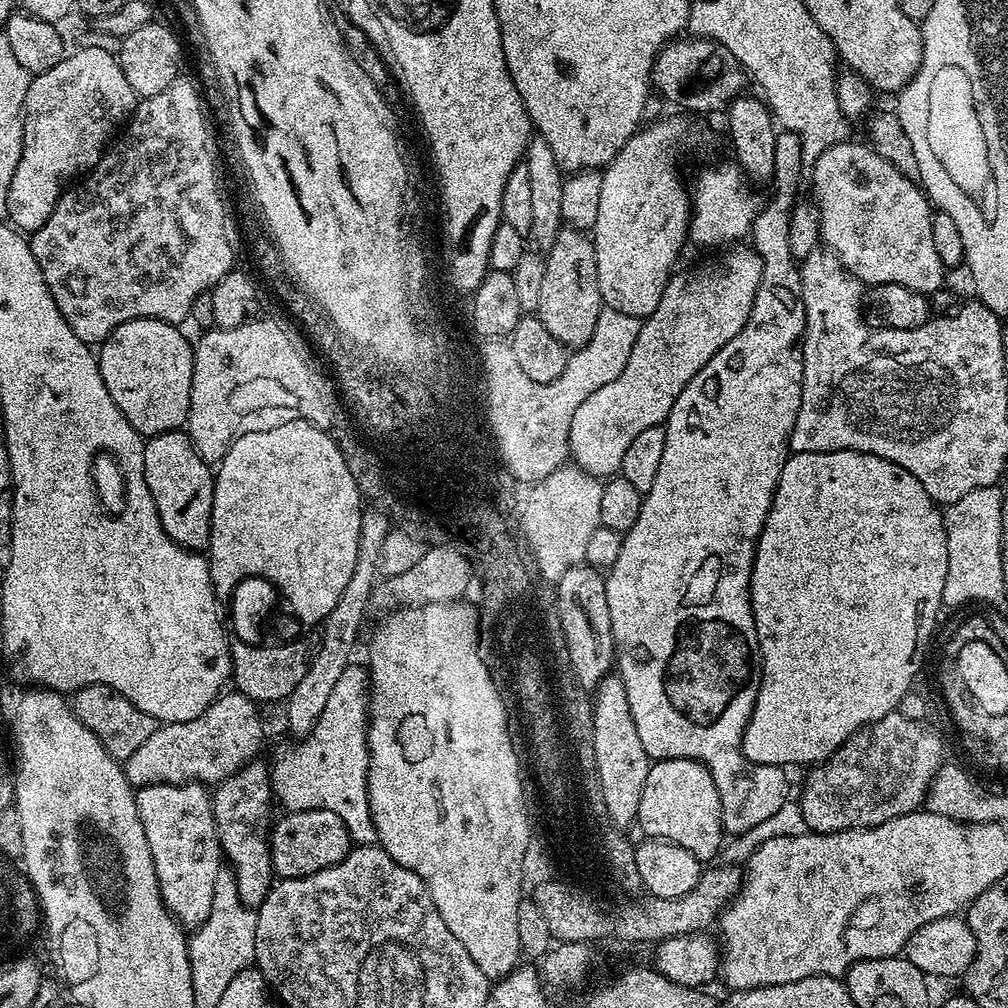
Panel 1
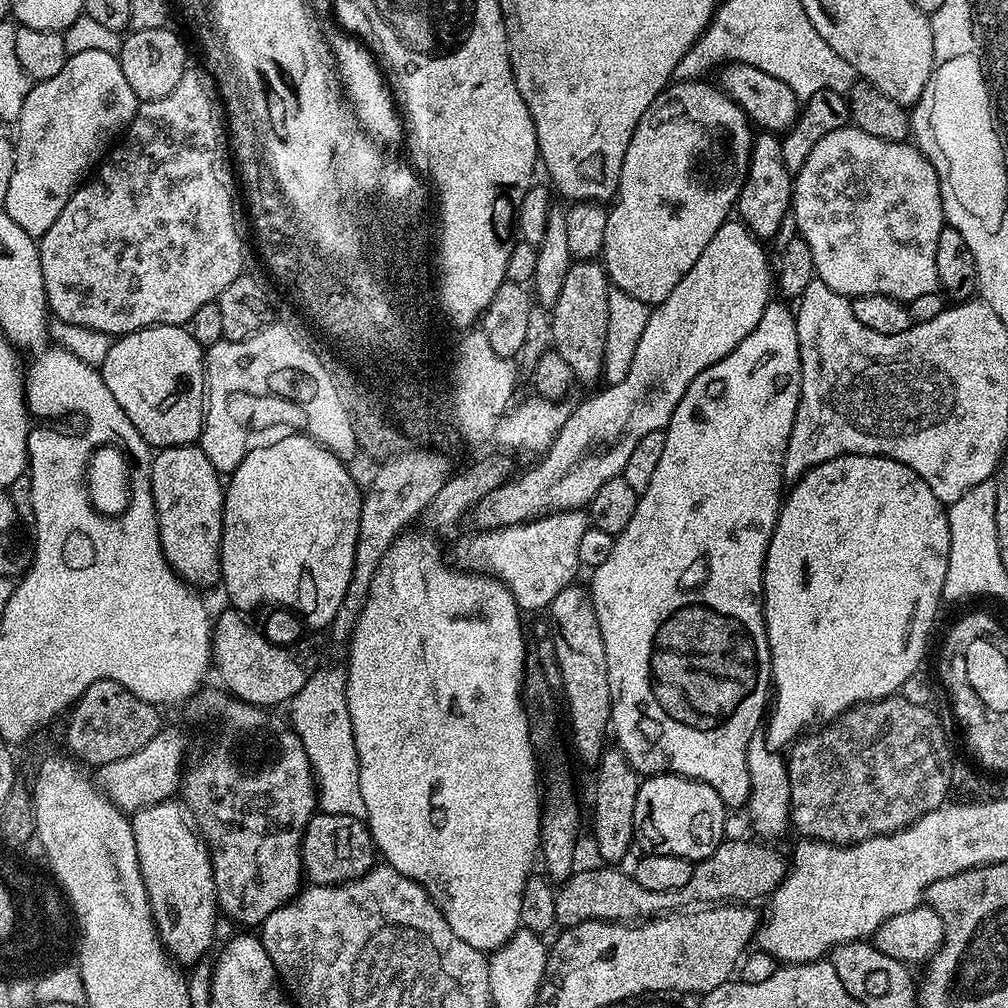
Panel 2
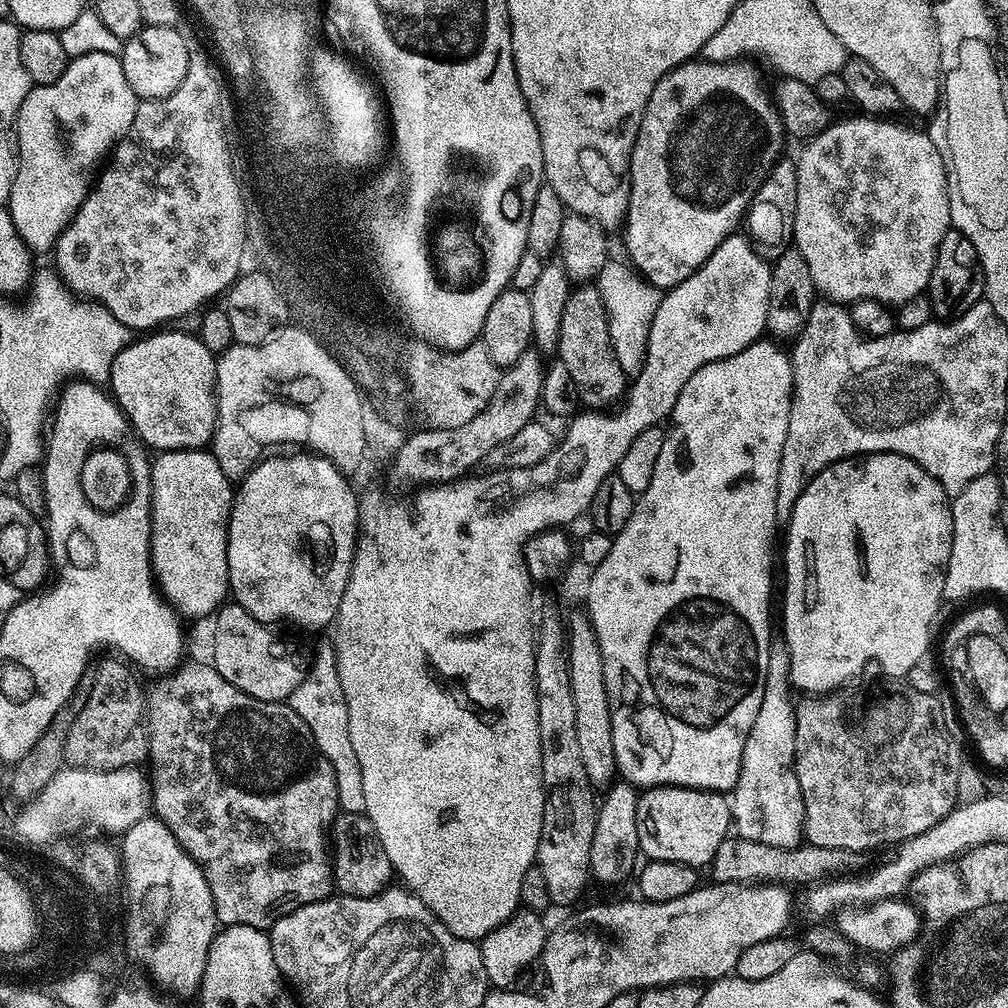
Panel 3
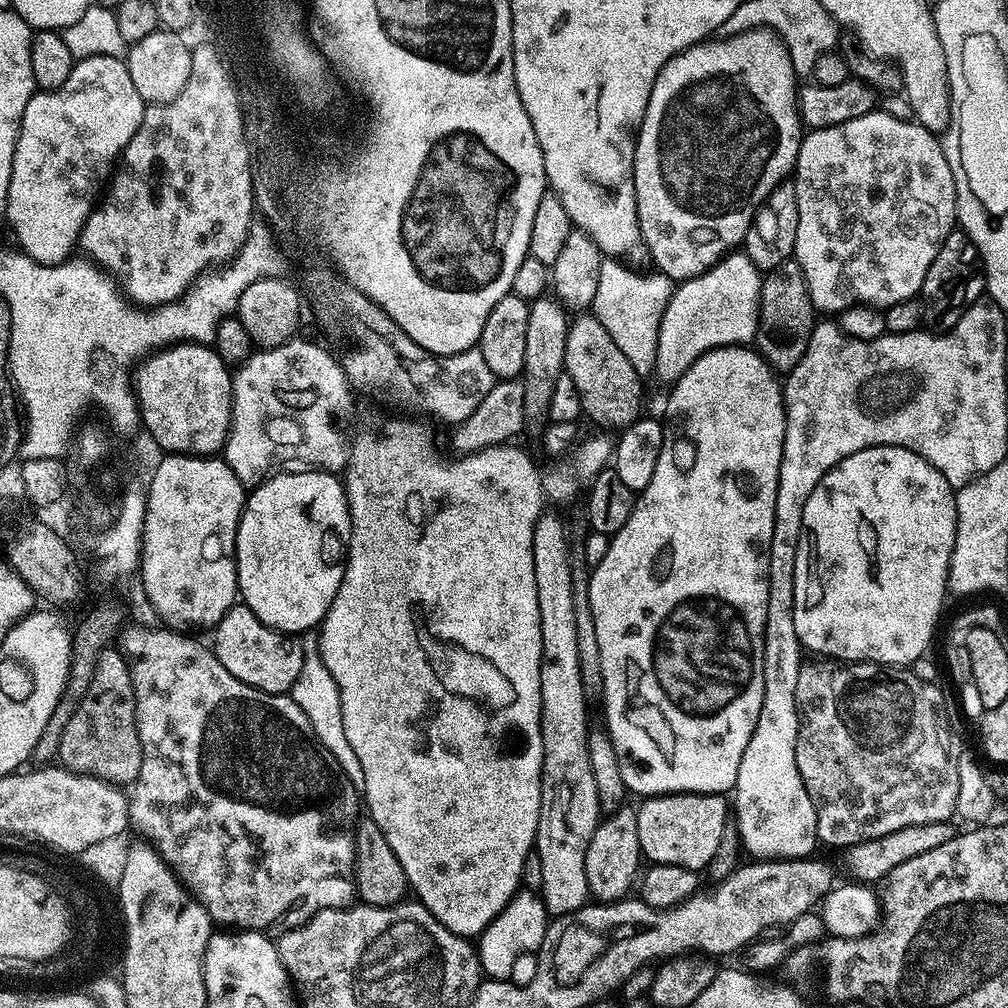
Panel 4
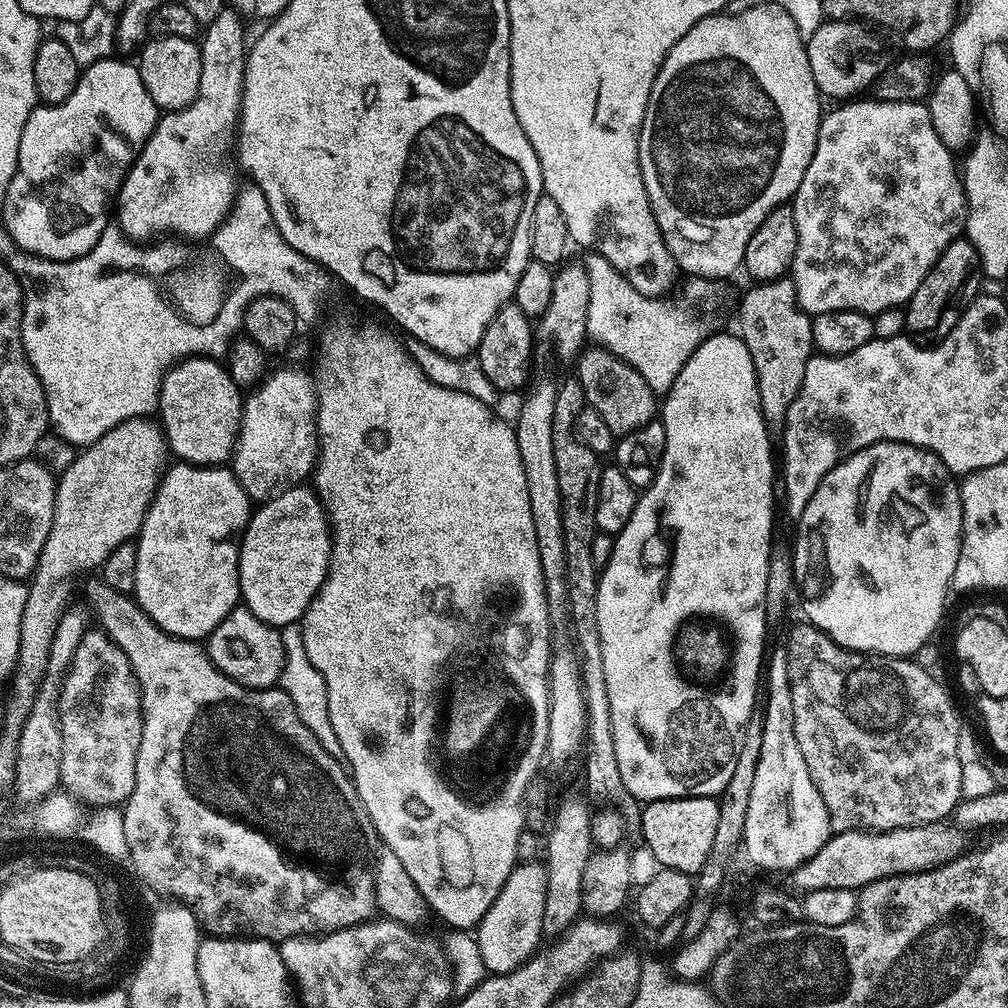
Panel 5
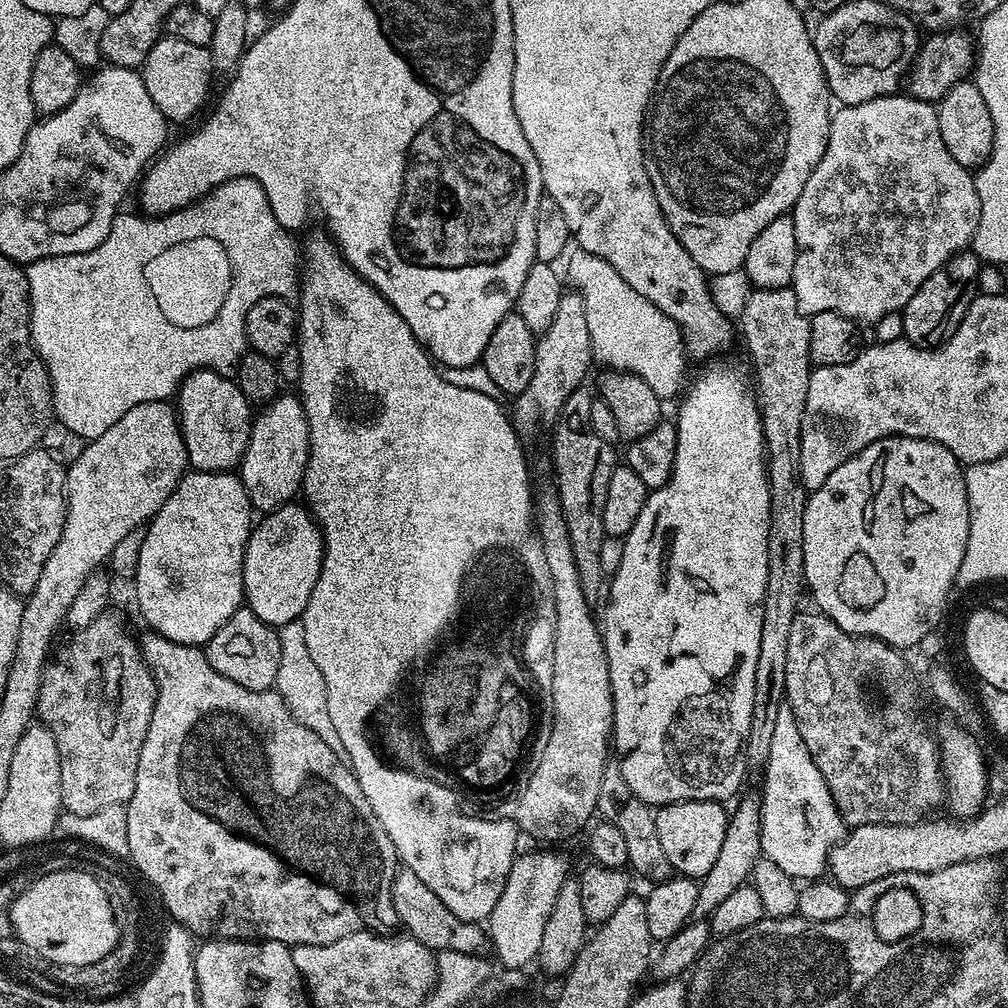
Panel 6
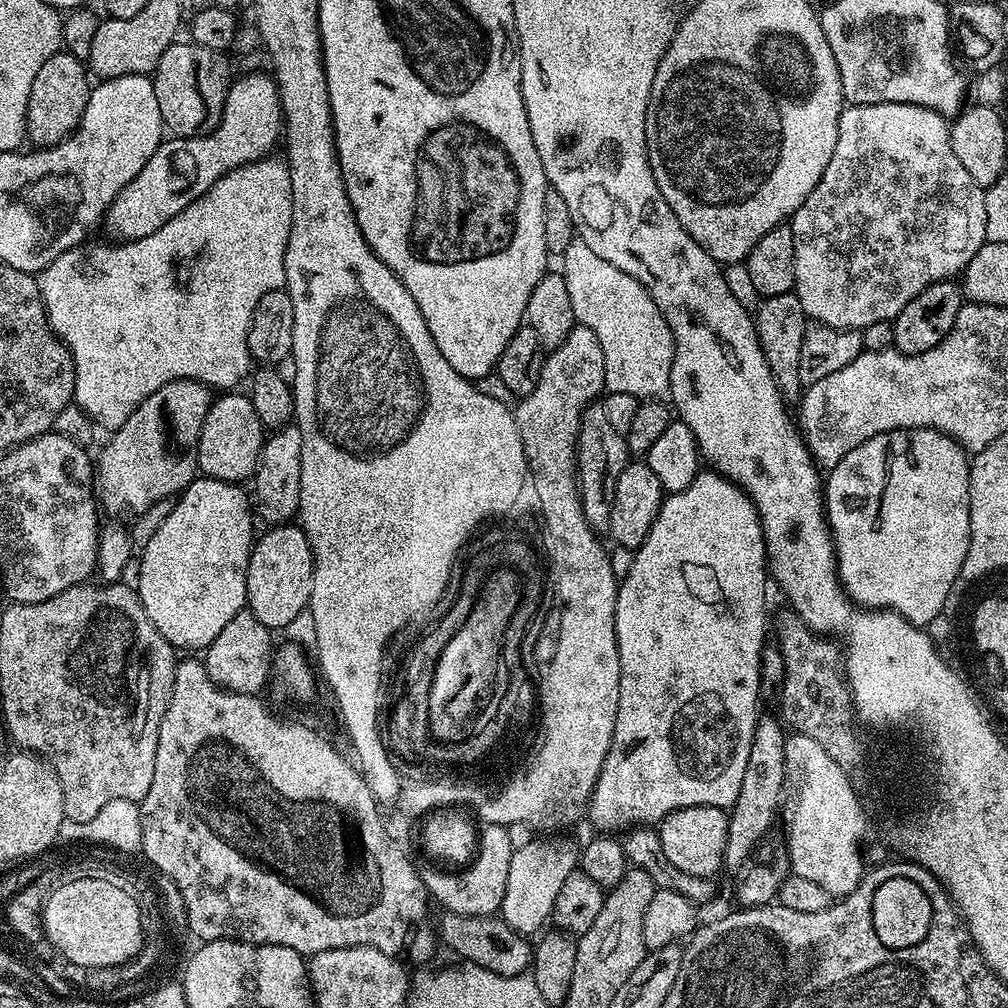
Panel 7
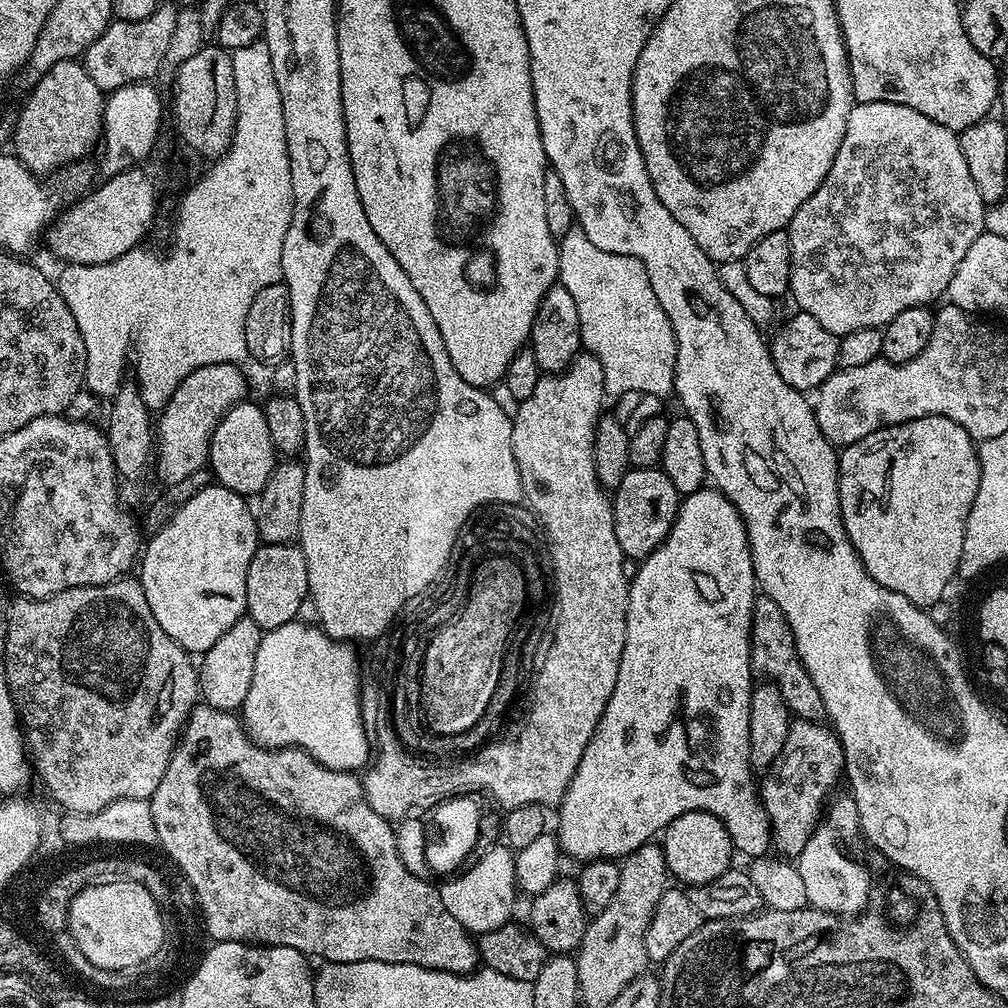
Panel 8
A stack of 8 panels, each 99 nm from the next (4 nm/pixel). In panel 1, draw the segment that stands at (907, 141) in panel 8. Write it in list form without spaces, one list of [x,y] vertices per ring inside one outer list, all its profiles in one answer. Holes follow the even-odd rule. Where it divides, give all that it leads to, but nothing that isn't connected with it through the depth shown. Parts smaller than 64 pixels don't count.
[[[849,138],[842,144],[830,146],[811,165],[811,199],[820,215],[820,239],[846,271],[865,286],[897,284],[925,294],[945,287],[946,269],[934,247],[934,233],[930,231],[933,205],[923,187],[896,169],[886,158],[880,157],[867,143],[855,144]]]

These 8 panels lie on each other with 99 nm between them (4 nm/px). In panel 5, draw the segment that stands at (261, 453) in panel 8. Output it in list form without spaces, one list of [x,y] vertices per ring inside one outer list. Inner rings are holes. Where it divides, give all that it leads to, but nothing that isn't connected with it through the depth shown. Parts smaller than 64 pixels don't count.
[[[194,356],[172,365],[165,372],[164,380],[160,383],[158,403],[158,423],[171,455],[173,452],[176,458],[190,464],[223,465],[236,451],[236,438],[240,434],[240,420],[244,417],[244,402],[242,388],[234,382],[231,374],[219,359]]]

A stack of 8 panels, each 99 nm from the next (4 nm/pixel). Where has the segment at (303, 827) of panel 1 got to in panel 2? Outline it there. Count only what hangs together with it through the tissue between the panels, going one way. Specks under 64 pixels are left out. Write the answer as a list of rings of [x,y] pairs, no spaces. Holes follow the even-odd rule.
[[[317,811],[304,827],[300,860],[304,863],[304,876],[309,885],[344,884],[365,876],[373,868],[378,860],[378,849],[372,841],[372,832],[361,817]]]

